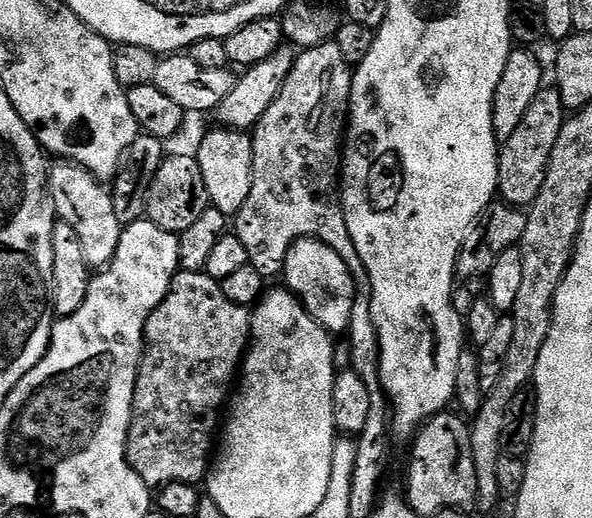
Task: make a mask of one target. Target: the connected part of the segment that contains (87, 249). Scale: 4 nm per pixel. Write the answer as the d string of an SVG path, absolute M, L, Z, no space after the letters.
M56 161L53 164L48 173L47 186L52 208L63 222L70 225L70 229L74 229L74 233L78 233L78 242L82 244L82 258L89 269L103 269L118 249L122 230L122 225L114 214L112 192L84 167L78 167L71 161Z

